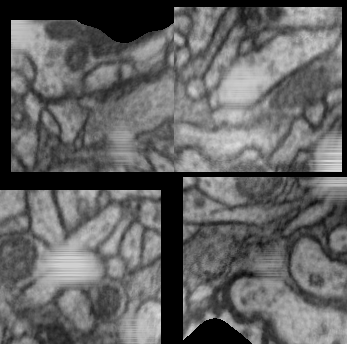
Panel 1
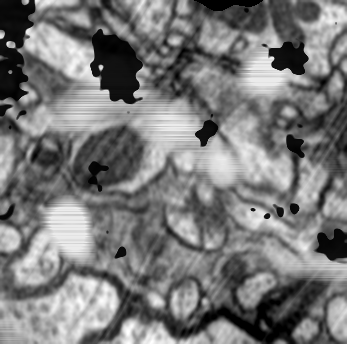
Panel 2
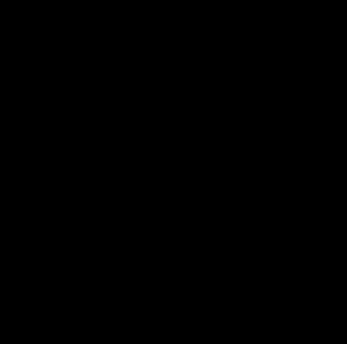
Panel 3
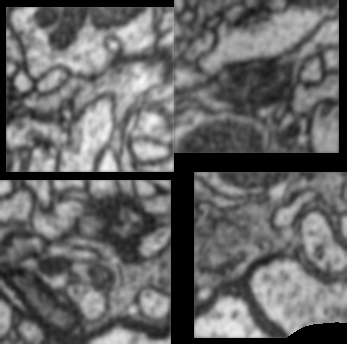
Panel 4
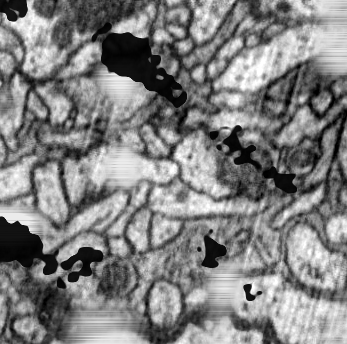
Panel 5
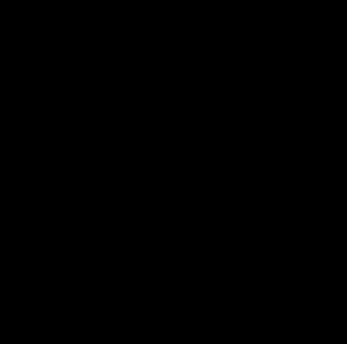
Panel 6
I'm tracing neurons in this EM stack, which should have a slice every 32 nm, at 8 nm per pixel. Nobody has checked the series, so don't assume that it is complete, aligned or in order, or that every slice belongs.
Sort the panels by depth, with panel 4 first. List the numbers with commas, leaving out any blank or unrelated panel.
4, 2, 5, 1

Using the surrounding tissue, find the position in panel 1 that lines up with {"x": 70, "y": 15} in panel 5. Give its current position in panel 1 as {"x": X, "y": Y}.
{"x": 85, "y": 38}

